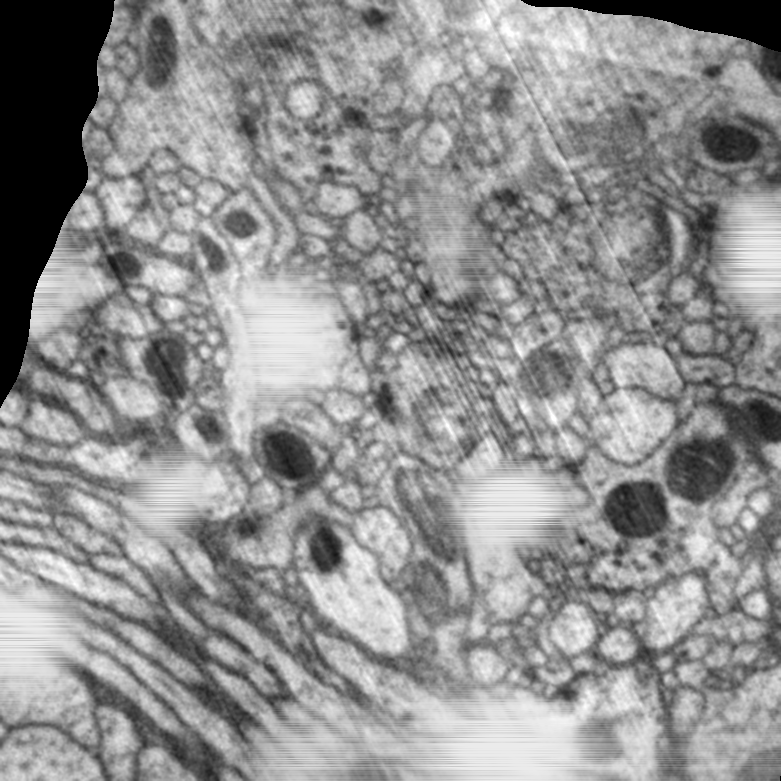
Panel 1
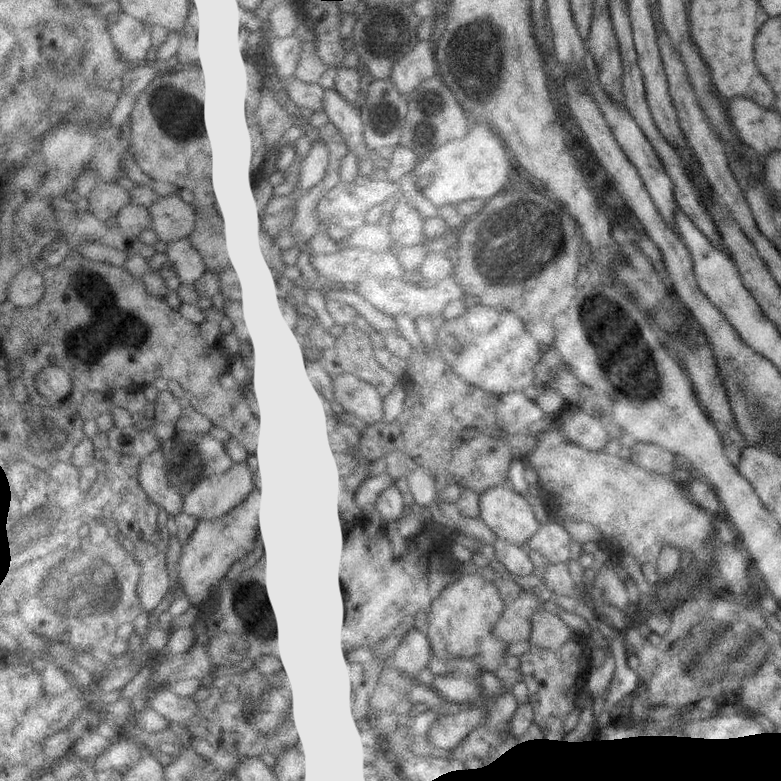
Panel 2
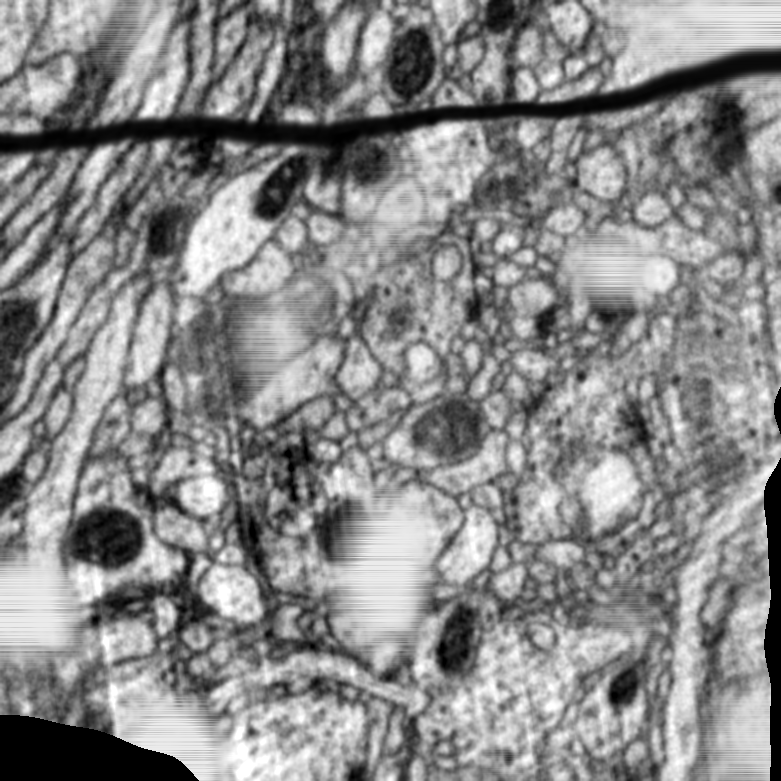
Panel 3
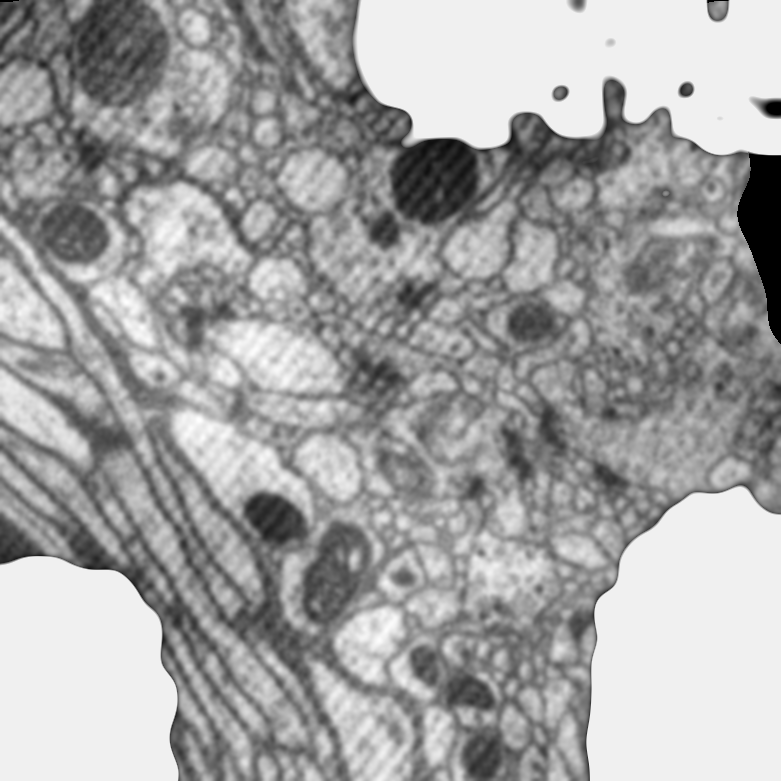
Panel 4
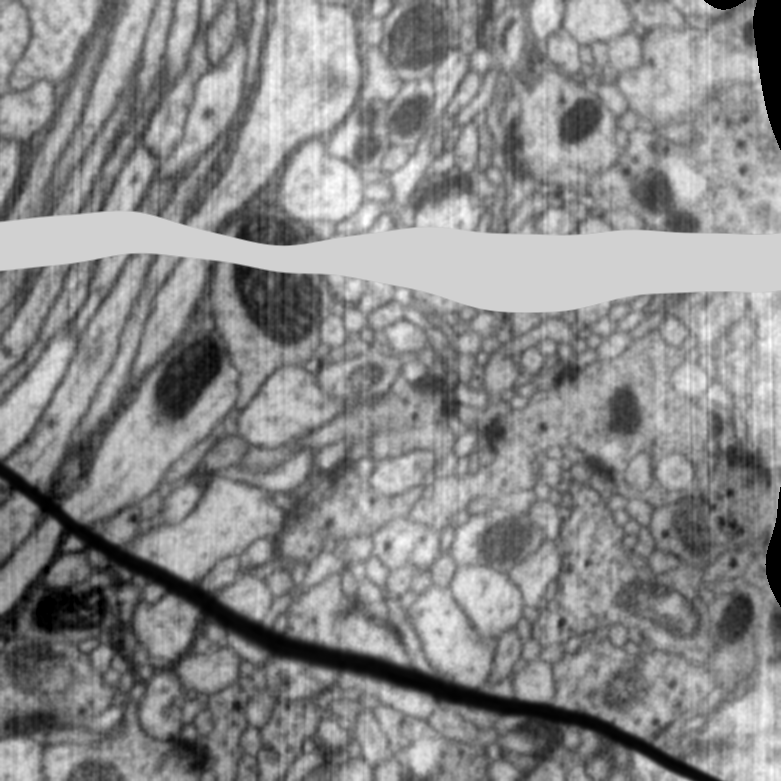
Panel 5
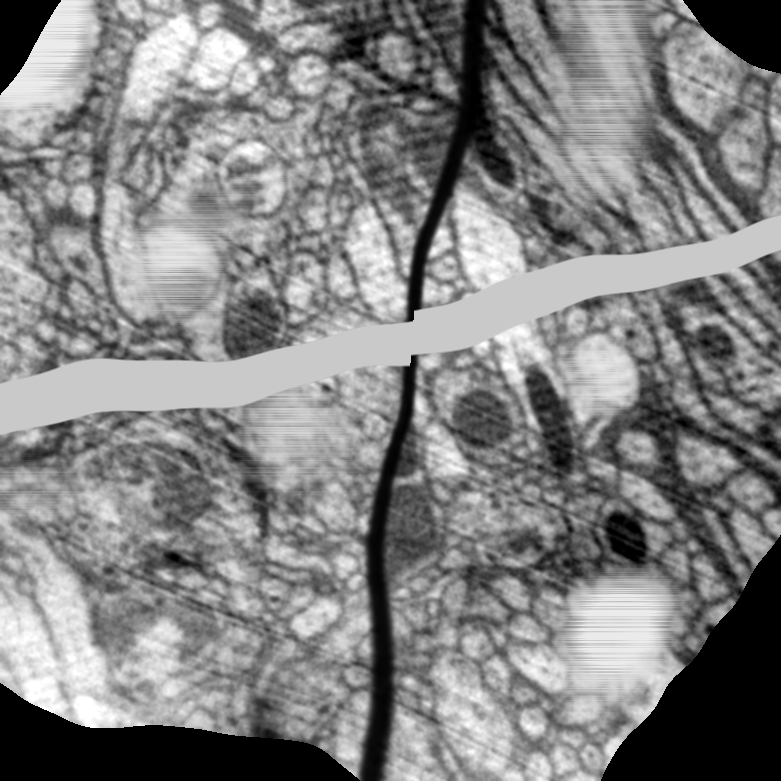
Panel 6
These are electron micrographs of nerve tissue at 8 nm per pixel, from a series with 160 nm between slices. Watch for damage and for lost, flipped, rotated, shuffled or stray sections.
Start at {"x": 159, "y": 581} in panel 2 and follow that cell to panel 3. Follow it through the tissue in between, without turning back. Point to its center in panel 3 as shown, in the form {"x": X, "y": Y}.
{"x": 509, "y": 586}

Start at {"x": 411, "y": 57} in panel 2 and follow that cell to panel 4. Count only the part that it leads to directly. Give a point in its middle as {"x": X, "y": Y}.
{"x": 439, "y": 729}

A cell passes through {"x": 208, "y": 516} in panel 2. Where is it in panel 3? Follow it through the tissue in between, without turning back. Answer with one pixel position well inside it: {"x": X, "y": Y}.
{"x": 470, "y": 553}

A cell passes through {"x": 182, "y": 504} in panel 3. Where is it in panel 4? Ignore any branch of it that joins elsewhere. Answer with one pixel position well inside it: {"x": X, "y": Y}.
{"x": 280, "y": 278}

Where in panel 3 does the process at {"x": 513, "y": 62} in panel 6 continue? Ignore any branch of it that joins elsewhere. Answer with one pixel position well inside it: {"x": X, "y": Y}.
{"x": 116, "y": 188}

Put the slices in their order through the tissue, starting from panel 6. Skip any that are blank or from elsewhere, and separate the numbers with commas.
6, 3, 1, 4, 5, 2

